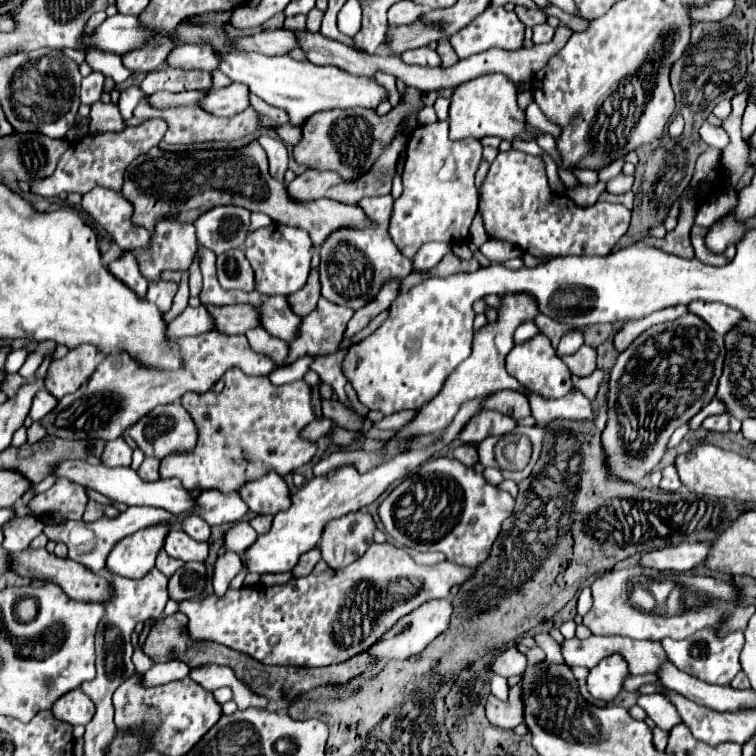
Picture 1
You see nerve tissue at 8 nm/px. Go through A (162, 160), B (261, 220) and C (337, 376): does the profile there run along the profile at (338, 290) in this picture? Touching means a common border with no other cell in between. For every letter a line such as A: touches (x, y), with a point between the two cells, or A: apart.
A: touches (348, 225)
B: apart
C: apart

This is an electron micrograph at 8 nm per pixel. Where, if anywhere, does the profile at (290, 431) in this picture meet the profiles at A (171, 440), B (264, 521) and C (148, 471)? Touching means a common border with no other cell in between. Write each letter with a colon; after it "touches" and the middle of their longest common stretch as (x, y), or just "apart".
A: touches (197, 433)
B: apart
C: touches (158, 469)

